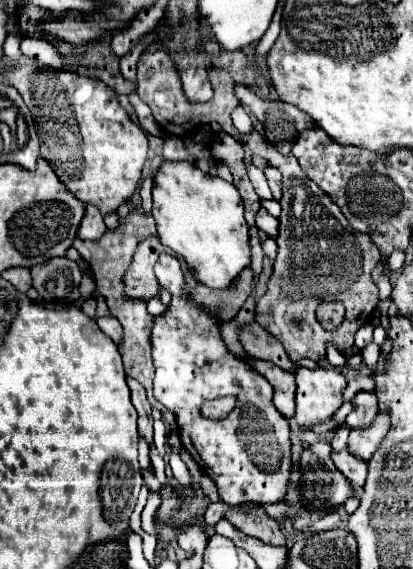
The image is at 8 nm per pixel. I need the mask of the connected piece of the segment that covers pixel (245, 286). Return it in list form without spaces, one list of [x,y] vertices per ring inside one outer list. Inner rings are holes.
[[[247,268],[241,270],[239,278],[235,280],[235,284],[229,286],[229,290],[211,290],[211,288],[197,286],[191,292],[191,300],[201,306],[207,306],[209,310],[219,312],[223,320],[229,320],[243,306],[251,290],[253,290],[253,272]]]

